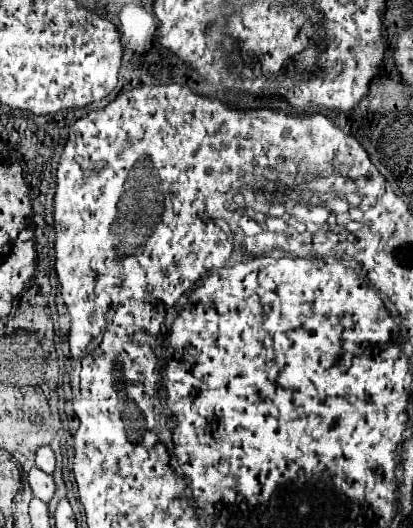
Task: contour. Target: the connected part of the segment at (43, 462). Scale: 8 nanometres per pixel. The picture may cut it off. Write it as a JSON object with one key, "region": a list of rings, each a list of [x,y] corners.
{"region":[[[41,447],[37,449],[37,467],[45,473],[55,471],[55,453],[51,447]]]}

